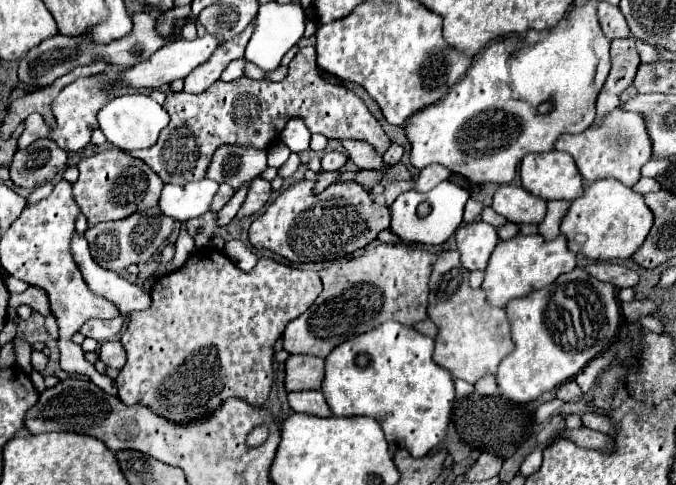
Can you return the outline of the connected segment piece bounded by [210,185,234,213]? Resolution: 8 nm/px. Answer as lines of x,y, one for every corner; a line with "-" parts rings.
220,185
218,187
218,193
214,195
214,199
212,199
212,203
210,203
210,211
220,211
228,201
230,201
230,197
232,197
232,187
228,187
228,185

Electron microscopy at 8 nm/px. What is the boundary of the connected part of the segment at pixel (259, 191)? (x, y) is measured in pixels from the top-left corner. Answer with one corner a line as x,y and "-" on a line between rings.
262,177
254,179
248,187
248,195
246,195
246,201
242,203
236,219
242,219
242,217
248,217
248,215
254,215
256,211
260,211
266,201
270,199
270,193
272,193
272,187
268,181
264,181

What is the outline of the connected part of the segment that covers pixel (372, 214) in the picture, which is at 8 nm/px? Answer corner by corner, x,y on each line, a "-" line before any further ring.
304,179
304,181
298,181
298,183
290,185
290,187
252,223
252,227
250,227
250,231
248,231
248,239
250,239
250,243
252,243
256,249
268,249
268,251
272,251
272,253
276,253
276,255
280,255
280,257
292,261
292,263
318,263
318,261
330,261
330,259
338,259
338,257
350,255
350,253
354,253
354,251
366,247
368,243
372,243
372,241
376,239
376,235
378,235
382,229
388,229
388,227
390,227
390,209
384,207
384,205
374,203
372,197
368,195
368,191
362,189
362,185
358,185
358,183
354,183
354,181
348,181
348,183
334,183
334,185
330,185
326,191
322,191
320,195
314,195
314,193
312,193
314,183
316,183
316,181

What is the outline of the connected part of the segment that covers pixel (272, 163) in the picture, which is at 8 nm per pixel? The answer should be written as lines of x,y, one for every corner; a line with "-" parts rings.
278,141
268,149
268,167
280,169
288,157
290,157
290,149
282,141

